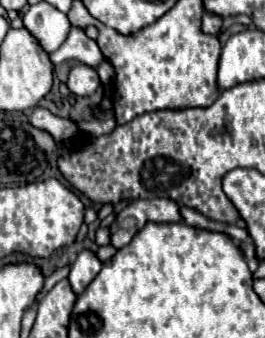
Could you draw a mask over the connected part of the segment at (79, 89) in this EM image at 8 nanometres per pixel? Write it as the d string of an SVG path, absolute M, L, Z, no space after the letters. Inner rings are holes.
M74 65L68 73L68 81L66 81L68 89L74 93L74 95L80 95L80 97L88 97L92 95L98 87L100 87L100 79L98 79L98 73L94 67L88 67L88 65Z

